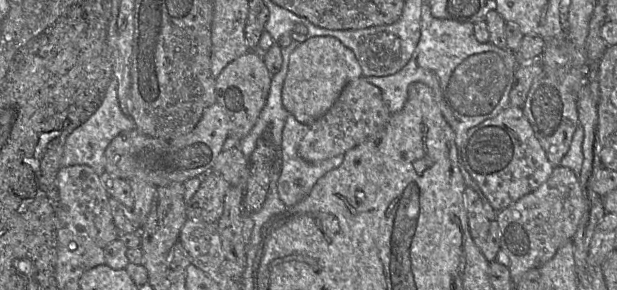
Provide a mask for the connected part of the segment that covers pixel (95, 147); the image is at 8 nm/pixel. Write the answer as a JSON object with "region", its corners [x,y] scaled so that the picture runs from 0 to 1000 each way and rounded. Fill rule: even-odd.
{"region":[[[183,262],[159,379],[139,424],[120,448],[109,476],[97,552],[97,576],[141,569],[164,610],[170,597],[170,521],[175,500],[193,462],[217,445],[216,410],[199,390],[194,372],[190,328],[190,276]]]}

